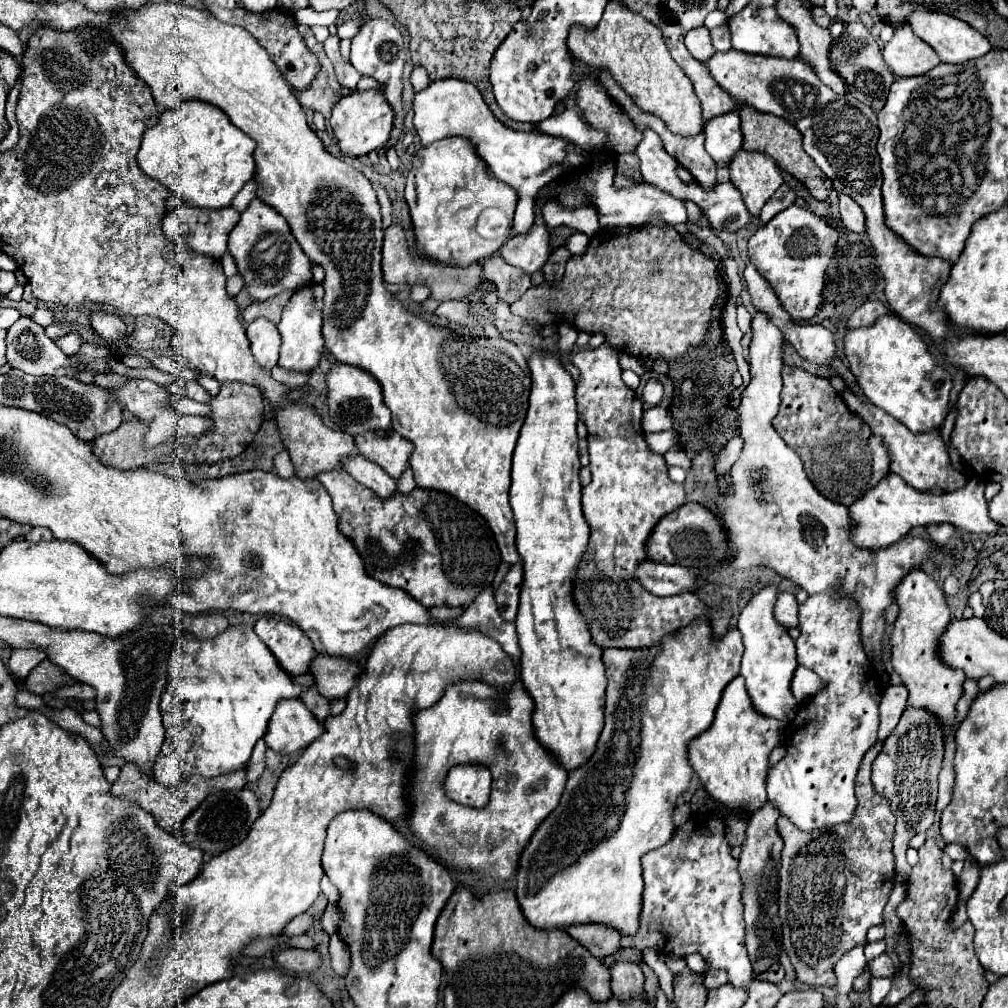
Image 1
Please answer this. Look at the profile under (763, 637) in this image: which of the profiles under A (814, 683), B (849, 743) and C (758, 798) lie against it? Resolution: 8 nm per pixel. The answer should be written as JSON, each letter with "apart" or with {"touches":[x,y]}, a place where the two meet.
{"A":{"touches":[791,687]},"B":{"touches":[796,654]},"C":{"touches":[757,709]}}

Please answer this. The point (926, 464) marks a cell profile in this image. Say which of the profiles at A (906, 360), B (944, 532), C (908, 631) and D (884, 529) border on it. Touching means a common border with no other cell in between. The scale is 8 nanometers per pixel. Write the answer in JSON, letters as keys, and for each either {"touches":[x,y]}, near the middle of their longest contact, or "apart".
{"A":{"touches":[895,417]},"B":"apart","C":"apart","D":{"touches":[910,485]}}

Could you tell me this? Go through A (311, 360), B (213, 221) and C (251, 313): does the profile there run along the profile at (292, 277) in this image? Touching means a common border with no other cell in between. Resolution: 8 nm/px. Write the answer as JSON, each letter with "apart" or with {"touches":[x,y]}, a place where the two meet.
{"A":{"touches":[302,286]},"B":{"touches":[231,231]},"C":{"touches":[273,295]}}

